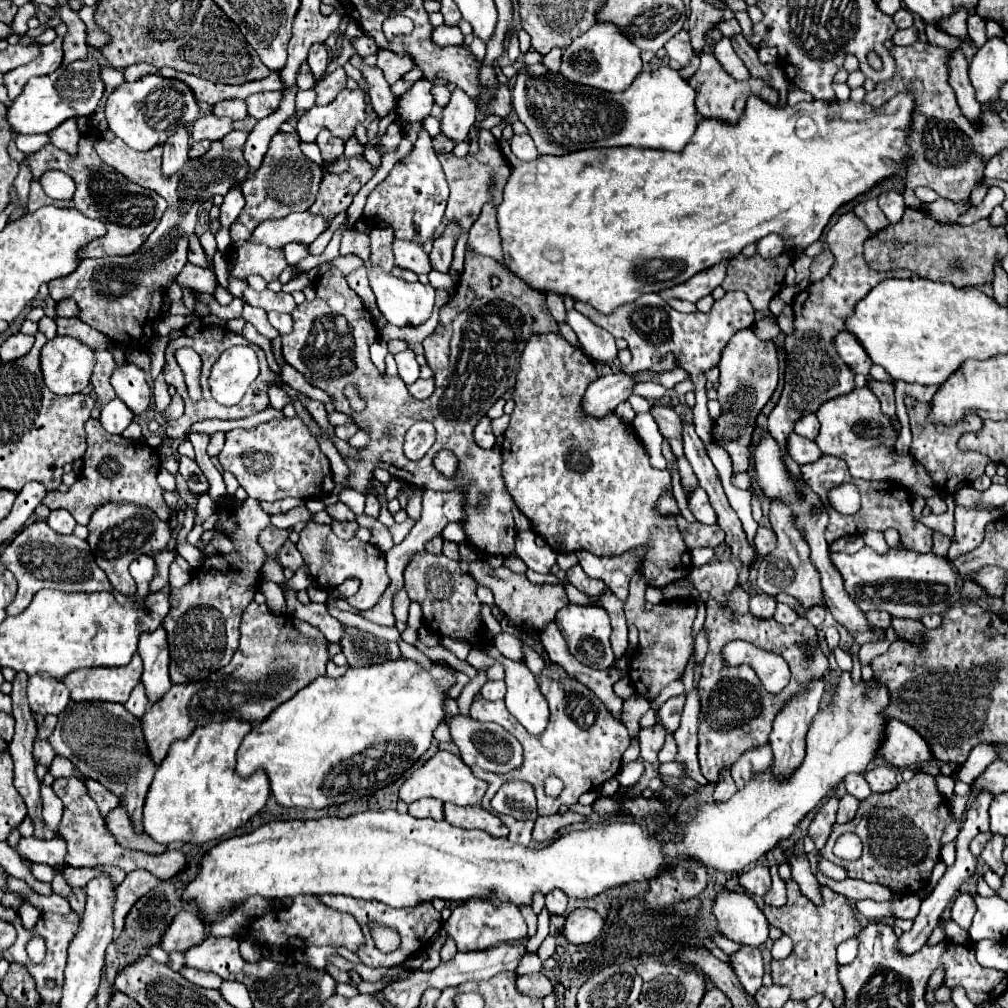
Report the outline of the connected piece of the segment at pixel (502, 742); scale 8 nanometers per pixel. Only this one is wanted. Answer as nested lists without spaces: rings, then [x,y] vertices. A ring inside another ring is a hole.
[[[454,715],[450,719],[450,735],[466,765],[478,765],[492,773],[508,773],[522,765],[522,745],[498,723],[480,723],[466,715]]]

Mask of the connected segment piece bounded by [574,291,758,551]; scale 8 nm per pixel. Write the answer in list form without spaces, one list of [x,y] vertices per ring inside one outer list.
[[[732,291],[732,293],[726,293],[722,299],[718,299],[712,309],[708,313],[690,313],[690,315],[684,315],[684,313],[678,313],[674,311],[670,305],[662,303],[660,305],[660,297],[656,293],[648,293],[644,297],[638,297],[636,301],[628,303],[628,305],[622,305],[620,309],[616,309],[616,313],[610,313],[610,315],[604,315],[596,309],[592,309],[590,305],[584,305],[582,301],[574,301],[574,309],[580,311],[582,315],[586,315],[588,319],[592,319],[598,327],[610,331],[614,337],[622,337],[626,339],[628,343],[628,349],[632,353],[632,361],[630,365],[622,365],[622,371],[626,373],[636,373],[636,371],[646,371],[648,367],[652,367],[654,363],[658,363],[666,353],[678,353],[678,363],[682,369],[686,369],[690,373],[690,379],[694,381],[696,385],[696,405],[694,405],[694,427],[695,431],[702,439],[704,445],[706,445],[706,451],[708,451],[708,457],[712,459],[714,467],[718,469],[720,473],[720,479],[722,479],[722,485],[724,485],[724,491],[726,491],[726,497],[730,501],[730,507],[736,511],[736,515],[740,517],[742,521],[742,527],[744,527],[744,533],[750,541],[750,545],[754,547],[756,551],[756,545],[754,545],[754,535],[756,535],[756,529],[758,529],[758,523],[752,519],[752,513],[750,513],[750,499],[752,499],[752,493],[744,493],[742,489],[736,489],[732,483],[730,483],[730,477],[732,477],[732,463],[728,459],[728,453],[724,453],[724,449],[720,449],[718,445],[712,443],[711,429],[713,420],[708,415],[708,409],[706,409],[706,377],[704,377],[704,369],[712,369],[718,365],[720,361],[720,355],[722,355],[722,349],[726,347],[726,343],[730,341],[730,337],[740,331],[740,329],[746,329],[746,327],[752,327],[754,323],[754,309],[748,301],[748,297],[742,293],[742,291]]]

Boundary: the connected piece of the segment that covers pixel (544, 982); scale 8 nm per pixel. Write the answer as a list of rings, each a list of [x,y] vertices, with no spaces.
[[[532,973],[532,975],[522,975],[516,981],[518,991],[524,995],[534,995],[534,997],[546,997],[552,993],[552,983],[544,973]]]

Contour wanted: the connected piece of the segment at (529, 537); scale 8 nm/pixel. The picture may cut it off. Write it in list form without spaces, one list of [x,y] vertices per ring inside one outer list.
[[[524,531],[516,535],[516,555],[534,571],[550,573],[550,567],[556,563],[556,551],[552,547],[538,547],[534,543],[534,531]]]

